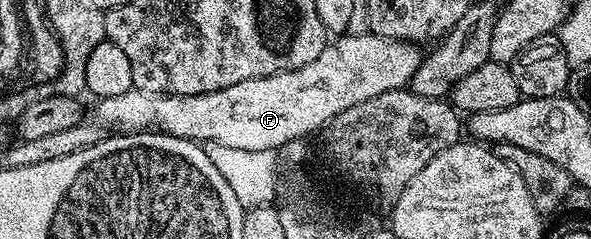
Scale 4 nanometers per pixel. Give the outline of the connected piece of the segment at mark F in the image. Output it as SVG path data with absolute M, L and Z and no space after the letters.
M346 33L327 42L320 57L308 61L308 65L300 65L300 69L240 81L240 85L228 85L228 89L184 96L153 95L135 89L120 93L120 97L98 99L97 122L103 128L114 127L110 129L126 133L154 128L203 144L278 151L293 139L305 140L309 131L321 132L327 123L344 113L344 109L352 109L352 105L360 105L360 101L380 97L380 93L403 90L423 58L423 48L413 43L385 39L373 33Z

